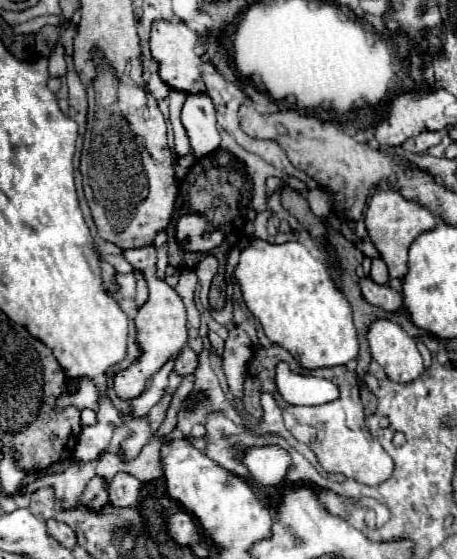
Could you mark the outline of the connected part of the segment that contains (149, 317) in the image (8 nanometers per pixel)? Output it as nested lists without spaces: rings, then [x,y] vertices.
[[[150,244],[138,250],[124,250],[122,256],[134,266],[134,270],[142,272],[142,276],[146,278],[148,290],[150,290],[148,302],[140,308],[136,316],[136,328],[138,328],[136,338],[138,338],[138,344],[142,346],[142,358],[136,364],[132,364],[128,370],[114,376],[116,394],[120,398],[136,398],[144,392],[148,380],[162,368],[162,364],[174,354],[178,354],[188,344],[188,326],[186,326],[186,306],[182,298],[172,286],[168,286],[156,274],[156,248]]]

